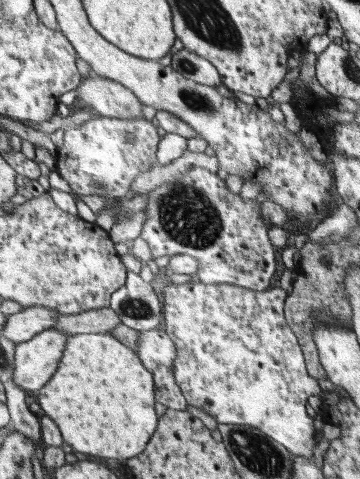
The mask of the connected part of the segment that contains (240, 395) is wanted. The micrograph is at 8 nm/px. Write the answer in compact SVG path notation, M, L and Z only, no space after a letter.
M187 282L184 284L169 284L163 289L163 308L166 315L166 321L162 329L164 329L172 341L177 344L178 358L173 367L173 373L176 375L176 382L181 386L187 401L190 405L204 409L218 423L231 423L231 425L248 425L262 429L265 435L269 435L278 443L287 446L295 455L312 459L315 457L315 449L319 445L320 420L318 417L311 417L307 413L307 399L313 395L321 396L321 385L308 372L308 363L301 347L300 340L296 336L296 332L289 325L285 311L285 303L288 299L287 291L280 289L278 285L271 287L266 291L254 291L233 285L232 283L197 283Z

